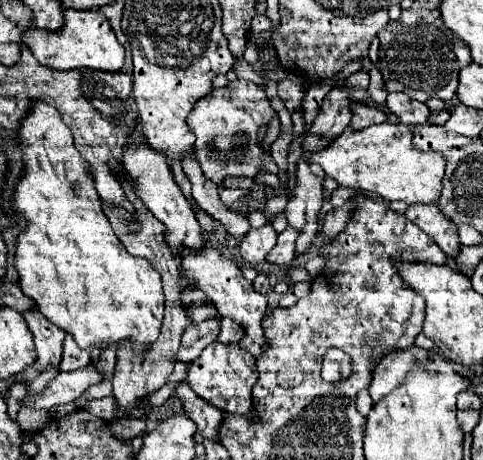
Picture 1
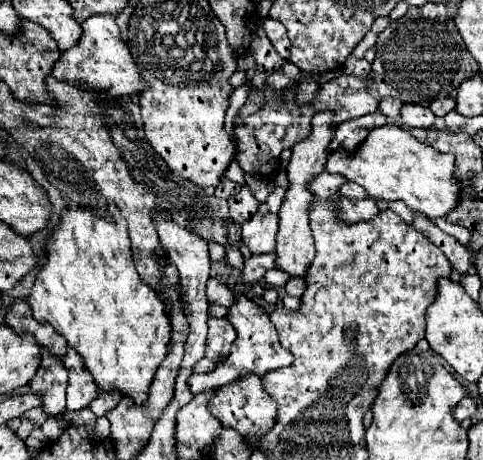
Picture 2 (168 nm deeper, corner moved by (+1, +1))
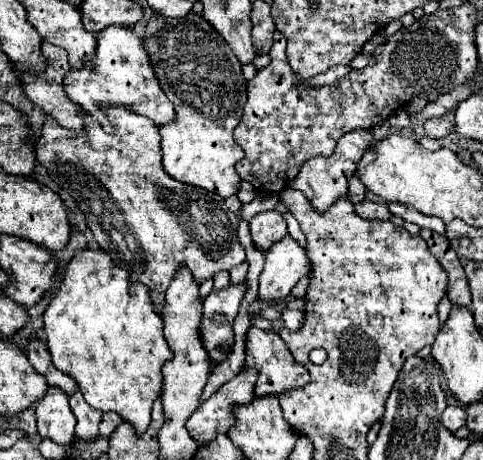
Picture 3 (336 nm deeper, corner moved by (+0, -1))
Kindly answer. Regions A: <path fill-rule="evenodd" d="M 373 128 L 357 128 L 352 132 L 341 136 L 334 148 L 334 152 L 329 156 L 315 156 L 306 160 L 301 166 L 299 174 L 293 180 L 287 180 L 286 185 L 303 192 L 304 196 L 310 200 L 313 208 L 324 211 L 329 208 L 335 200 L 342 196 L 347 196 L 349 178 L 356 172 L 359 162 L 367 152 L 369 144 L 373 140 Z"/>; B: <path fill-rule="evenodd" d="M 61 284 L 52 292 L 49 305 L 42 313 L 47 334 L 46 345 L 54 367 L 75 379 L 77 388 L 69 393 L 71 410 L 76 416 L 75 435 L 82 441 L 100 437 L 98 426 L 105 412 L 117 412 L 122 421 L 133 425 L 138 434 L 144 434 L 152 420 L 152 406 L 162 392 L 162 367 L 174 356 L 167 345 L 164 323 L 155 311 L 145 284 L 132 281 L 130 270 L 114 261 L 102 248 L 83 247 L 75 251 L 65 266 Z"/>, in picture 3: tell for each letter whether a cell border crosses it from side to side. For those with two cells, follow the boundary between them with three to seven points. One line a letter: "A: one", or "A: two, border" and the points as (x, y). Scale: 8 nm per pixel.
A: one
B: two, border (77, 386), (84, 400), (90, 406), (104, 412)

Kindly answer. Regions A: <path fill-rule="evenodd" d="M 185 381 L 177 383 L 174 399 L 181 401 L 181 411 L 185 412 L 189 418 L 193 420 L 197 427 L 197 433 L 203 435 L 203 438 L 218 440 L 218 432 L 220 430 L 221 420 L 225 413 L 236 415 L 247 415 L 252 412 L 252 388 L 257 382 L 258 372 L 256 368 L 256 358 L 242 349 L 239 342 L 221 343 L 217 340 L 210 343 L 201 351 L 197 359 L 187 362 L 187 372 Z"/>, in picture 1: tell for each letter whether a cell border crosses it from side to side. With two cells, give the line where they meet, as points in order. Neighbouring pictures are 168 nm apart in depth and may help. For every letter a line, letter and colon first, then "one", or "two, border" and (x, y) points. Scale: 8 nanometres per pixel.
A: two, border (186, 381), (188, 386), (197, 395), (211, 402), (224, 413)

